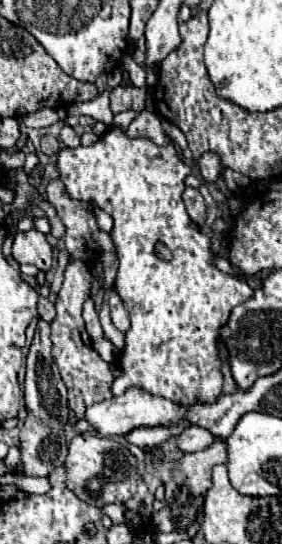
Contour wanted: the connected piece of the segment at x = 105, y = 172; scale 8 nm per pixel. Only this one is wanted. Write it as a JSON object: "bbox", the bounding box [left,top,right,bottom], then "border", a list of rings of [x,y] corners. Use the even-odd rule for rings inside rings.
{"bbox":[57,126,253,406],"border":[[[111,126],[91,146],[65,148],[59,152],[57,164],[67,194],[75,200],[93,200],[101,210],[113,216],[115,222],[111,230],[111,238],[119,256],[115,290],[129,312],[131,326],[125,332],[125,348],[117,354],[121,376],[117,376],[111,384],[113,396],[121,396],[129,388],[141,388],[179,406],[215,402],[223,386],[217,356],[217,330],[227,322],[233,306],[253,296],[253,288],[247,282],[241,282],[239,278],[223,274],[219,268],[215,268],[213,254],[209,250],[209,238],[191,226],[193,222],[181,200],[185,190],[183,180],[191,174],[191,168],[179,160],[173,144],[157,146],[147,138],[131,140],[115,126]],[[157,242],[163,242],[171,250],[173,258],[169,262],[155,256]]]}

